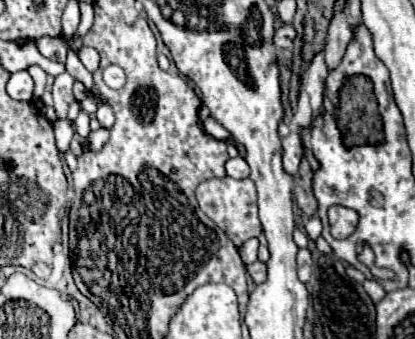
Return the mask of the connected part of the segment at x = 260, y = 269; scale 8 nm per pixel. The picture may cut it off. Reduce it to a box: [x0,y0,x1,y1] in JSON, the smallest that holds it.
[247,260,267,284]

